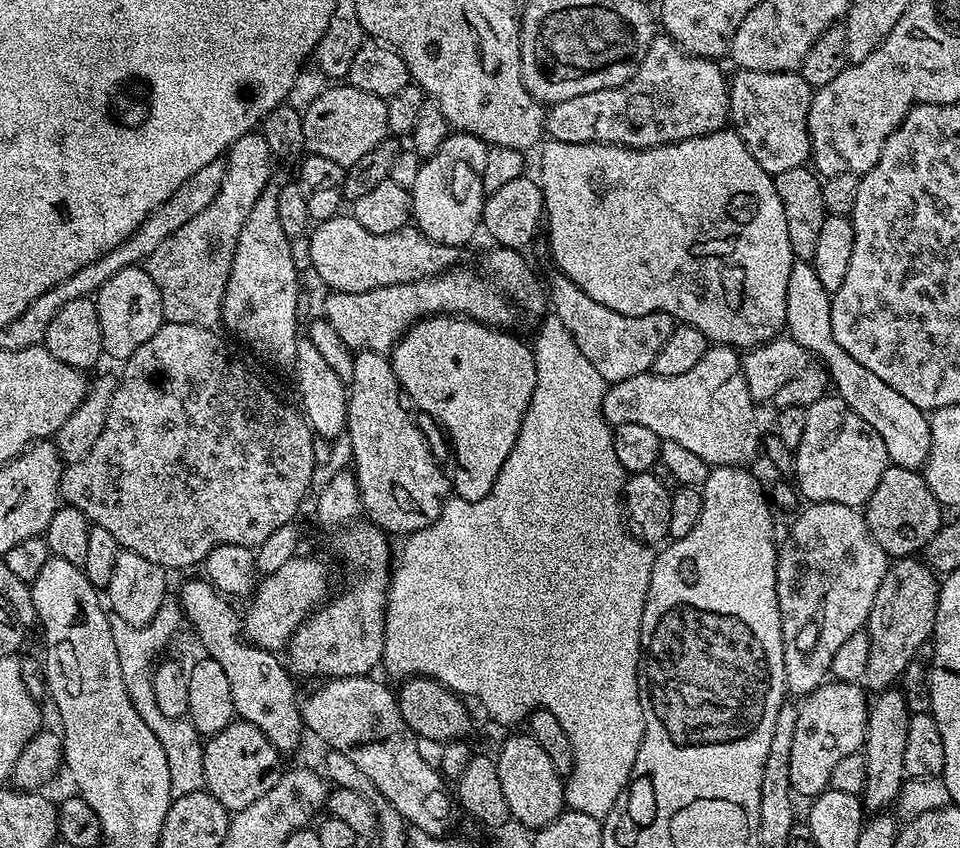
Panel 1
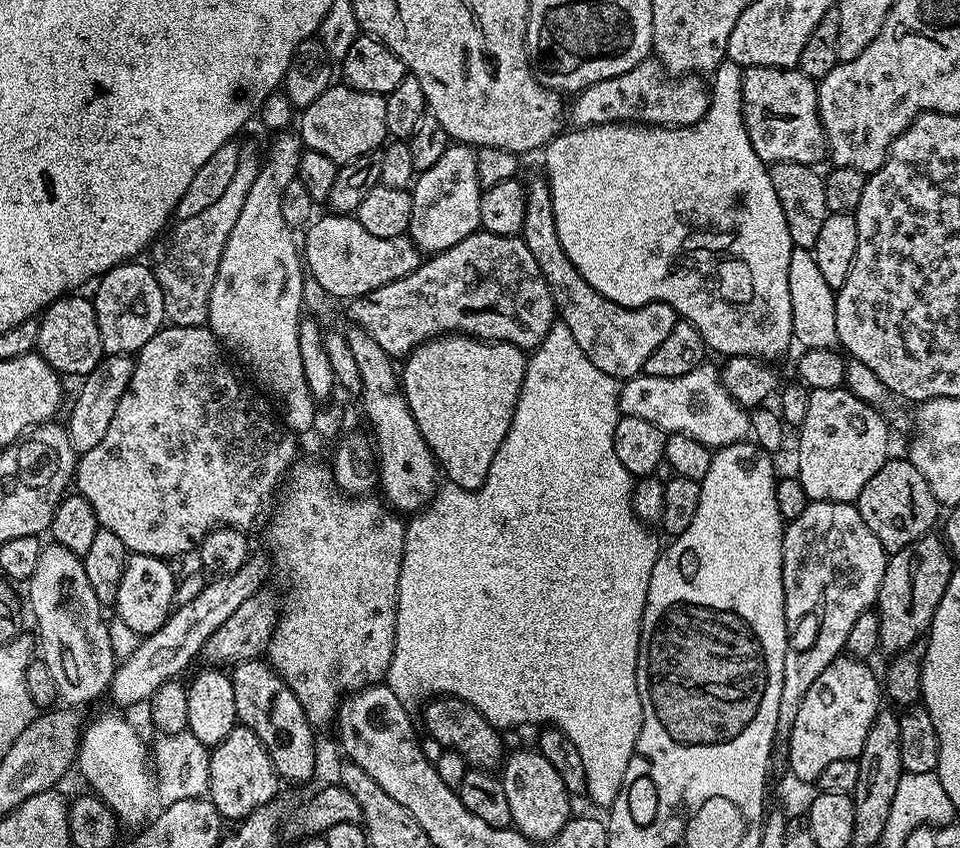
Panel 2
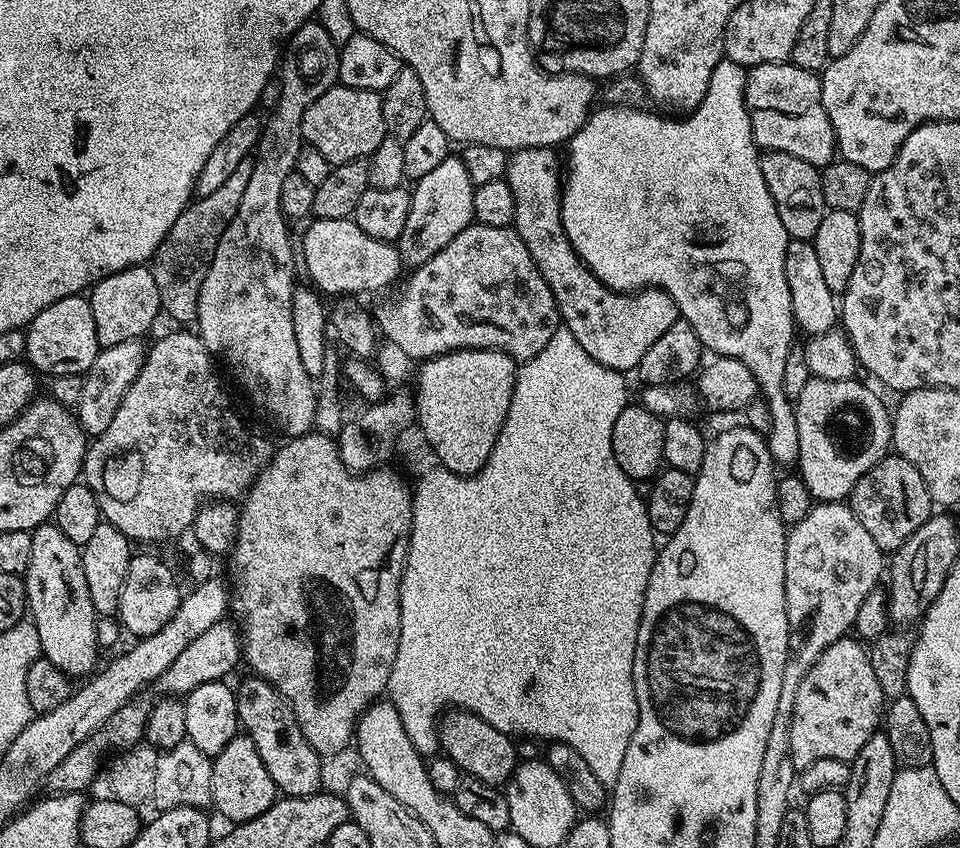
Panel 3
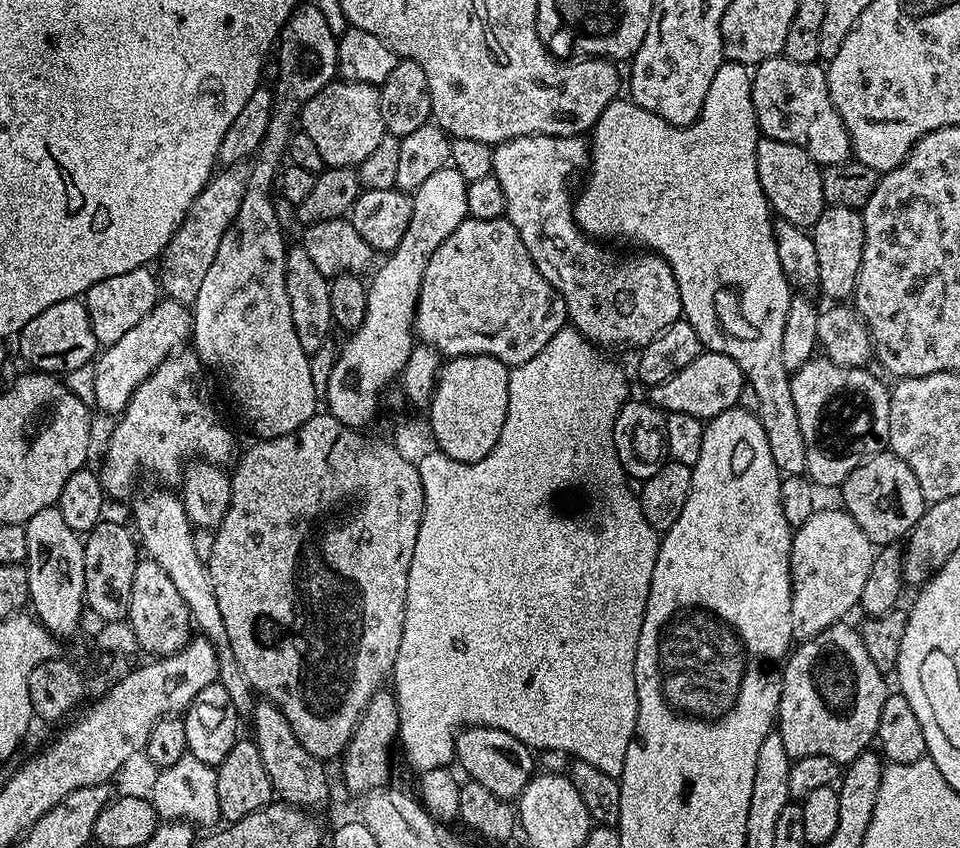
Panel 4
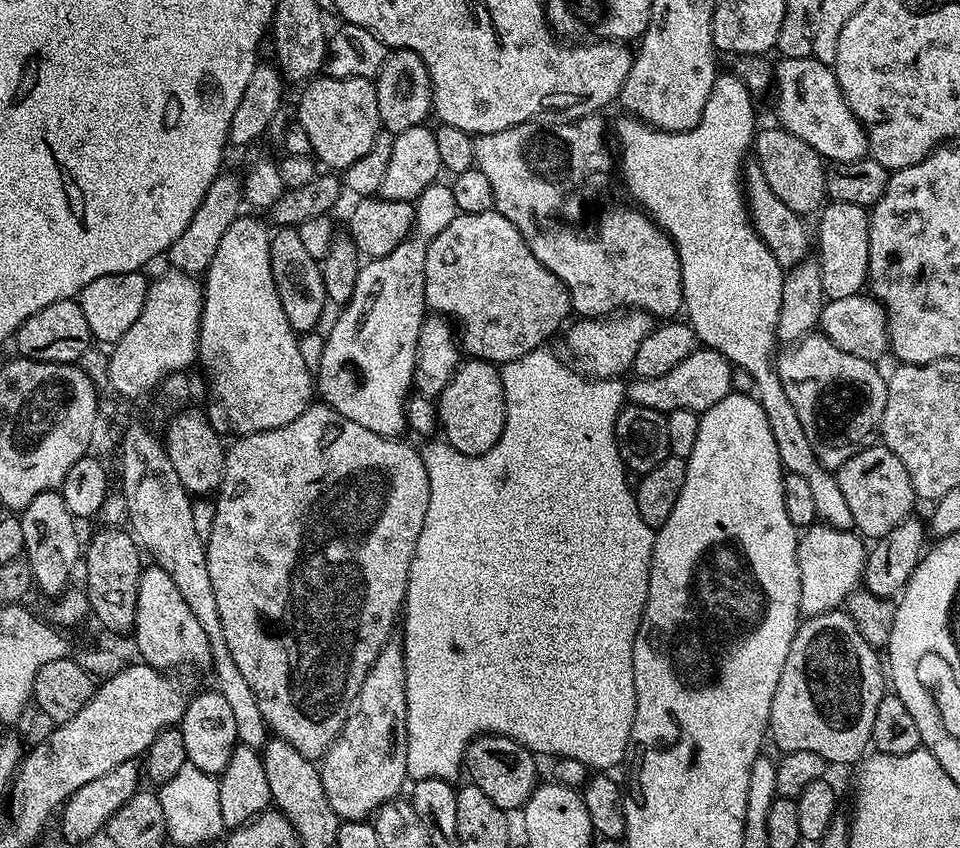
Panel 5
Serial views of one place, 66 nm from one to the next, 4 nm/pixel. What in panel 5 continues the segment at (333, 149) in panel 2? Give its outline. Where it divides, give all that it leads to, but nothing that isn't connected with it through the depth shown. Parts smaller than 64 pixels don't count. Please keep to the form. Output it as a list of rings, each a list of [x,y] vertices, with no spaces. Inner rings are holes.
[[[324,74],[307,81],[302,91],[295,119],[310,137],[312,156],[328,170],[343,170],[358,162],[382,130],[375,83],[362,78],[334,78]]]

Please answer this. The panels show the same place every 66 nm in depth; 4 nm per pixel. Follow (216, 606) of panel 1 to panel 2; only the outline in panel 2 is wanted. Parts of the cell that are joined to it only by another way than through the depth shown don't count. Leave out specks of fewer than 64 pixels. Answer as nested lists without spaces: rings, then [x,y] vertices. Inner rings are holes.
[[[260,658],[245,660],[244,663],[235,665],[230,675],[234,686],[237,721],[243,727],[254,730],[254,734],[258,734],[281,781],[288,783],[289,780],[292,784],[306,783],[316,772],[317,733],[306,718],[298,698],[294,698],[294,690],[286,686],[284,679],[272,669],[271,664]]]

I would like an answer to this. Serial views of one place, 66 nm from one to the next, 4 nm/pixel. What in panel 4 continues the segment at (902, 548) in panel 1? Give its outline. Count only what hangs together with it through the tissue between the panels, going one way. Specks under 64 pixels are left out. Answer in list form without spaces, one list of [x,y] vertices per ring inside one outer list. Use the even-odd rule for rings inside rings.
[[[882,450],[877,456],[871,456],[866,462],[862,462],[862,466],[854,469],[843,484],[839,485],[839,492],[844,499],[843,511],[848,512],[850,518],[858,522],[858,526],[862,526],[862,534],[866,534],[866,538],[870,538],[876,546],[903,541],[918,522],[918,518],[922,518],[926,507],[922,486],[918,486],[918,478],[914,478],[914,470],[910,470],[910,466],[906,466],[906,462],[902,462],[902,458],[898,458],[890,450]]]

